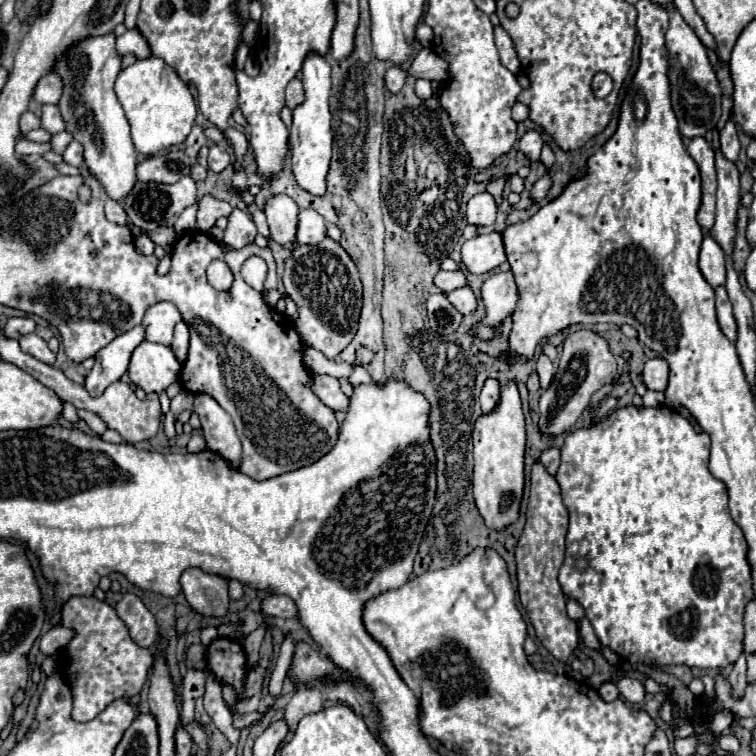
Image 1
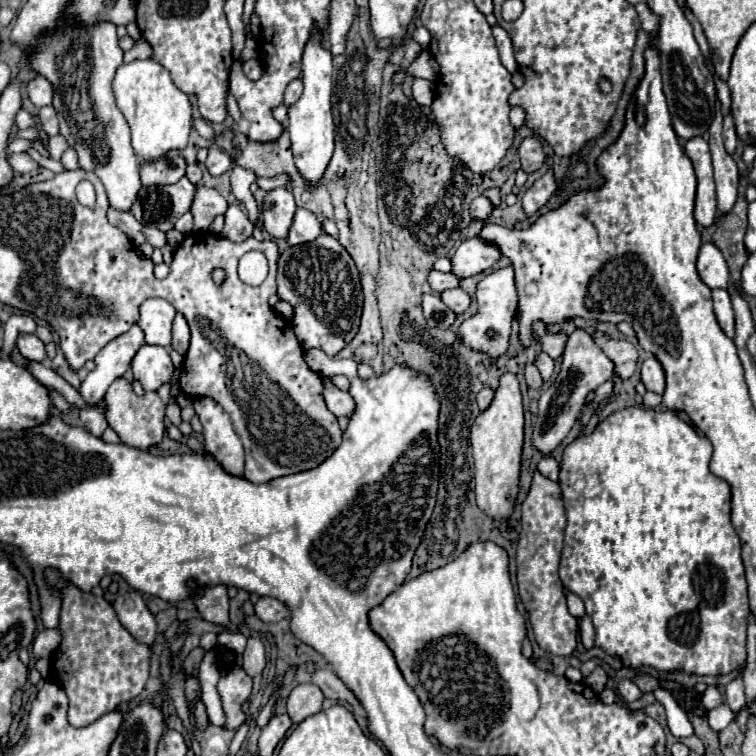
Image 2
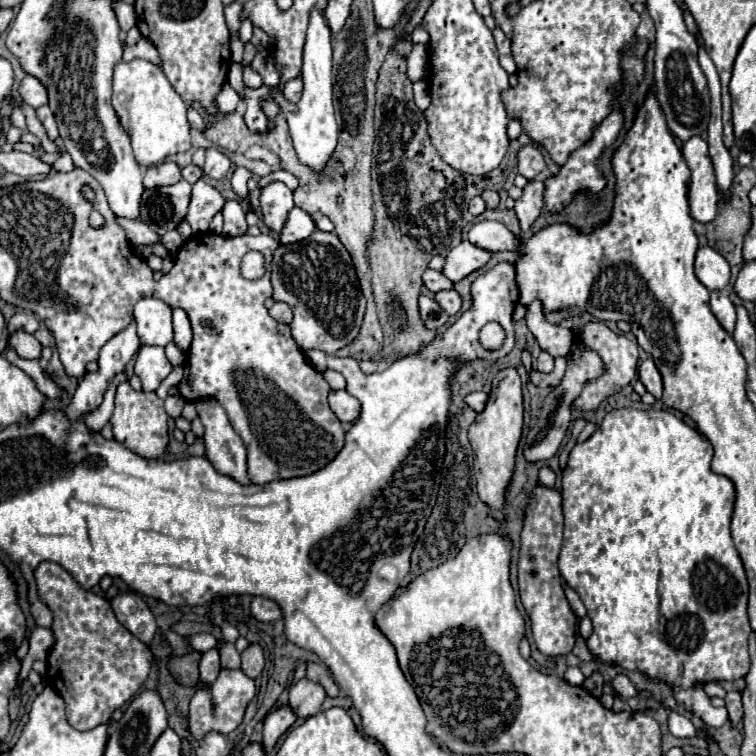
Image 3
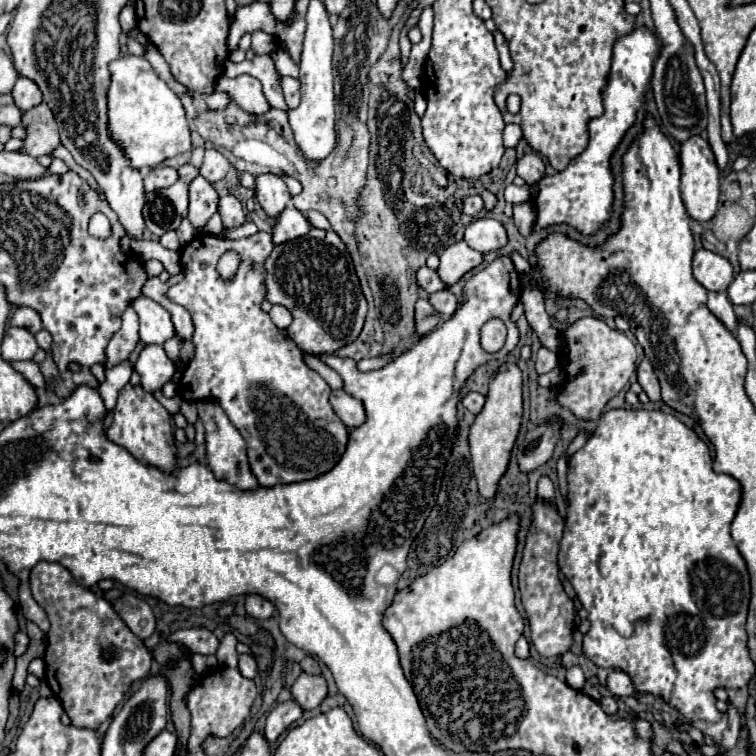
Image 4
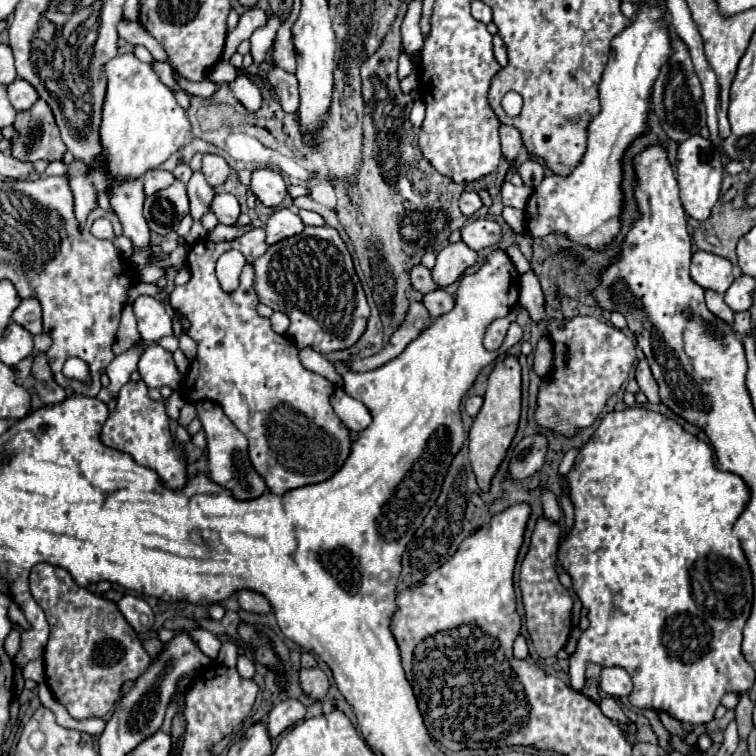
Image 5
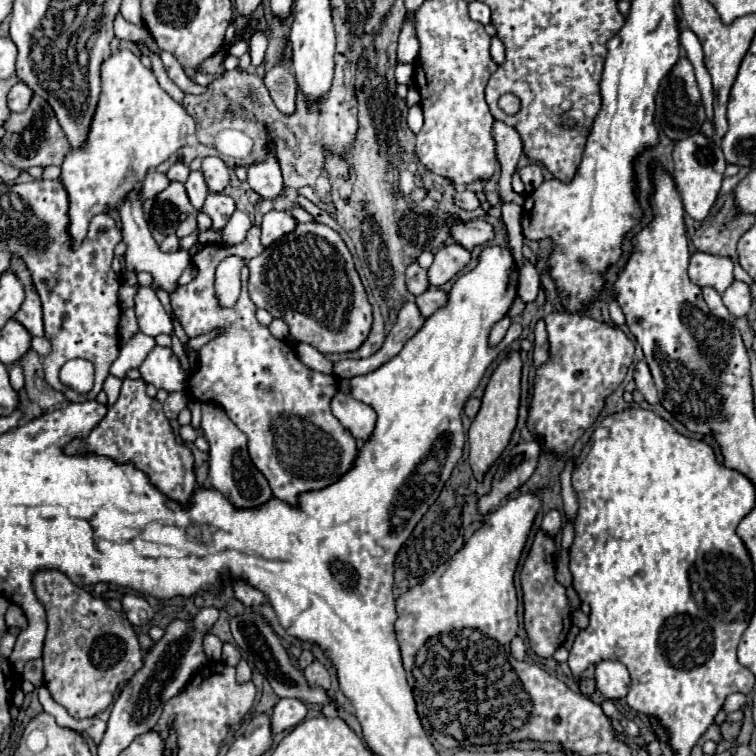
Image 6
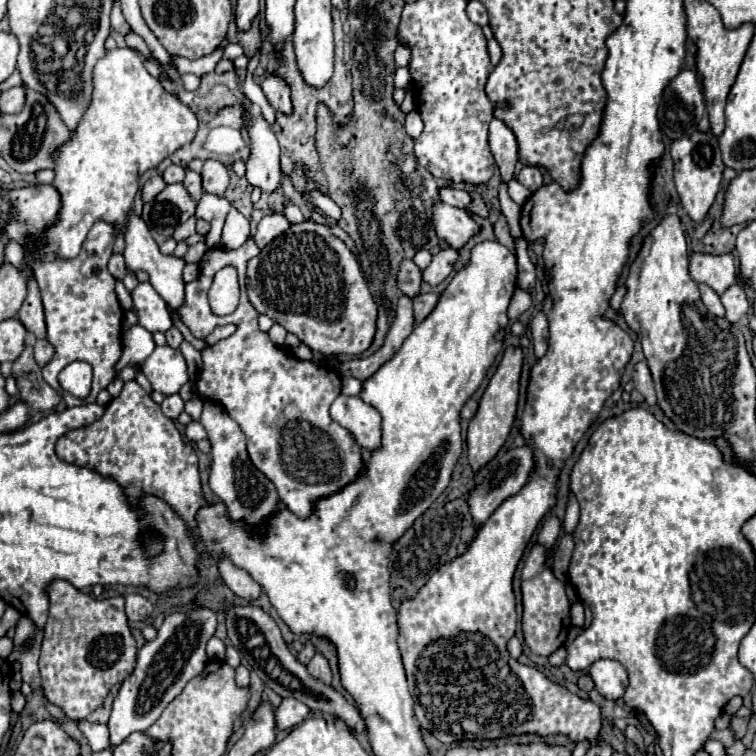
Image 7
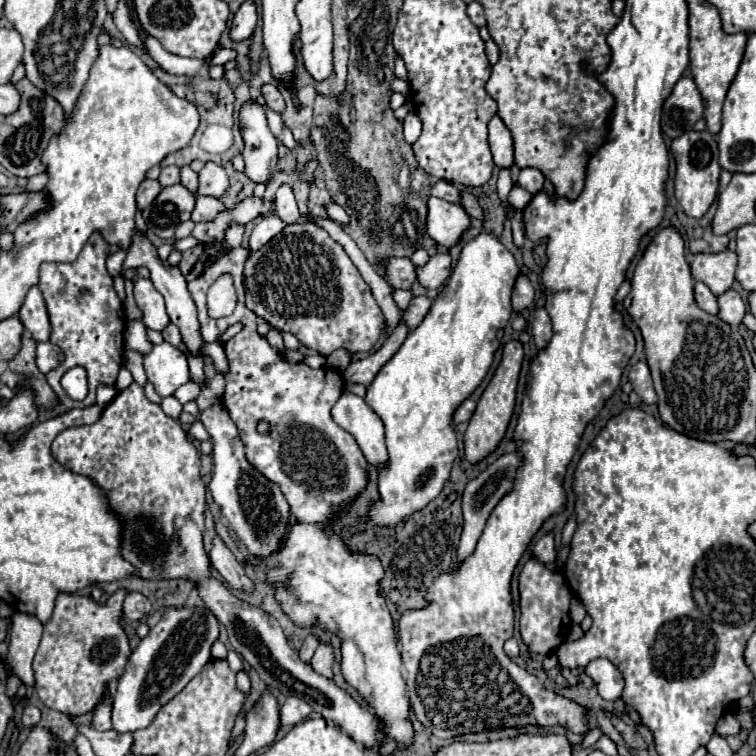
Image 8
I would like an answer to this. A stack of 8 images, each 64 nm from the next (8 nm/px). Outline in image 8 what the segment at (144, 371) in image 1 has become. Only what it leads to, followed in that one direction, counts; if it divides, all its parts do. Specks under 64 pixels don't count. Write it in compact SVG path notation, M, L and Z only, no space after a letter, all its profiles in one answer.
M168 342L154 346L152 352L144 356L144 370L148 382L154 384L156 392L162 398L172 396L178 386L190 380L186 356Z

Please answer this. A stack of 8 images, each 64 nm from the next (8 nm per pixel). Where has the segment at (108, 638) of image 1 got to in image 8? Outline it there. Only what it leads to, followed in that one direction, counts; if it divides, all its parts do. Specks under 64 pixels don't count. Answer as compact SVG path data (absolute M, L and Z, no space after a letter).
M118 590L106 600L104 604L98 604L91 596L80 596L70 592L58 592L54 614L48 624L44 624L44 636L40 642L40 648L34 656L34 674L36 674L36 690L42 698L42 702L52 708L60 710L72 718L88 714L94 710L94 706L100 702L104 688L110 680L120 678L126 670L128 658L132 654L128 634L120 626L122 620L122 600L126 592Z

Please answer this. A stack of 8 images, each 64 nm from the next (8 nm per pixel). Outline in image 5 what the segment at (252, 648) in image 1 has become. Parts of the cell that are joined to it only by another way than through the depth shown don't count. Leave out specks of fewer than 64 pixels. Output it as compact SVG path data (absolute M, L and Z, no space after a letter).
M240 656L240 658L238 658L238 672L240 672L242 678L252 678L254 672L256 672L254 662L252 662L250 658L246 658L246 656Z

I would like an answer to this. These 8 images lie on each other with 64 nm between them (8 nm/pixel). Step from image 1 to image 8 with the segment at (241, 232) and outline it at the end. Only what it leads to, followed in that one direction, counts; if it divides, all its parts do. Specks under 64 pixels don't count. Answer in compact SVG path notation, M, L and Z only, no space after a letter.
M198 196L196 208L192 212L192 220L194 222L210 222L224 210L226 210L226 206L222 200L218 200L214 196Z

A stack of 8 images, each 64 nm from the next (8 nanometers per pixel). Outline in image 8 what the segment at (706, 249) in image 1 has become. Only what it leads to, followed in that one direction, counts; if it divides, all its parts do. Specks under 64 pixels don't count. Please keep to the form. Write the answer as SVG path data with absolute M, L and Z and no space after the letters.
M724 250L718 254L694 254L690 268L694 280L704 282L716 296L720 296L734 284L736 252Z

